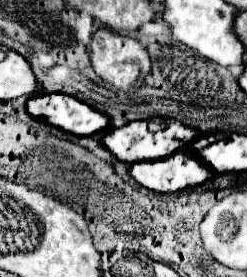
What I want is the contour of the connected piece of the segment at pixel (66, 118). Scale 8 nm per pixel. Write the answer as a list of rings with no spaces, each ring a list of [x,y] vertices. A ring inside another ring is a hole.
[[[46,93],[28,99],[28,113],[34,119],[60,127],[72,135],[94,135],[110,129],[112,119],[88,103],[62,93]]]

